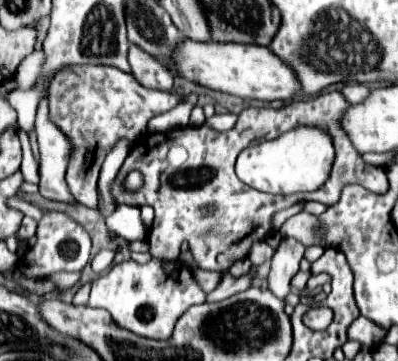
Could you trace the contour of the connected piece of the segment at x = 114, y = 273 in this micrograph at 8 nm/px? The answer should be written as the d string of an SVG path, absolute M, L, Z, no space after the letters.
M129 259L111 267L107 275L93 279L87 305L107 309L115 323L135 335L147 339L169 339L177 319L197 303L205 303L205 293L195 283L191 269L183 267L183 263L153 259L145 265L139 265Z

